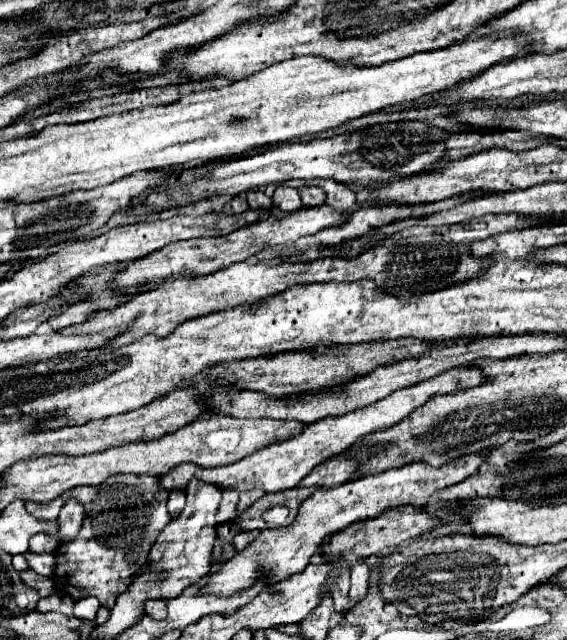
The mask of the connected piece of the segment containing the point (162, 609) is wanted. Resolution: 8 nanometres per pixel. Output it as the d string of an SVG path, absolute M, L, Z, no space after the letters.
M147 600L145 612L149 616L153 616L155 620L163 620L167 616L167 604L165 604L165 600Z

